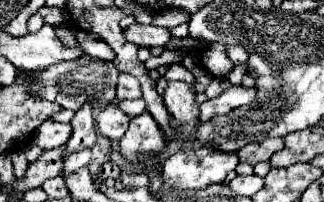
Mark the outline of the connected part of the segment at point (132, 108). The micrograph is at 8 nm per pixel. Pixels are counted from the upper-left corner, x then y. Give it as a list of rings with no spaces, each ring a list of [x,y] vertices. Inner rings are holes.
[[[134,99],[134,101],[120,101],[120,109],[128,115],[128,117],[136,117],[140,115],[144,109],[146,109],[146,103],[144,99]]]

